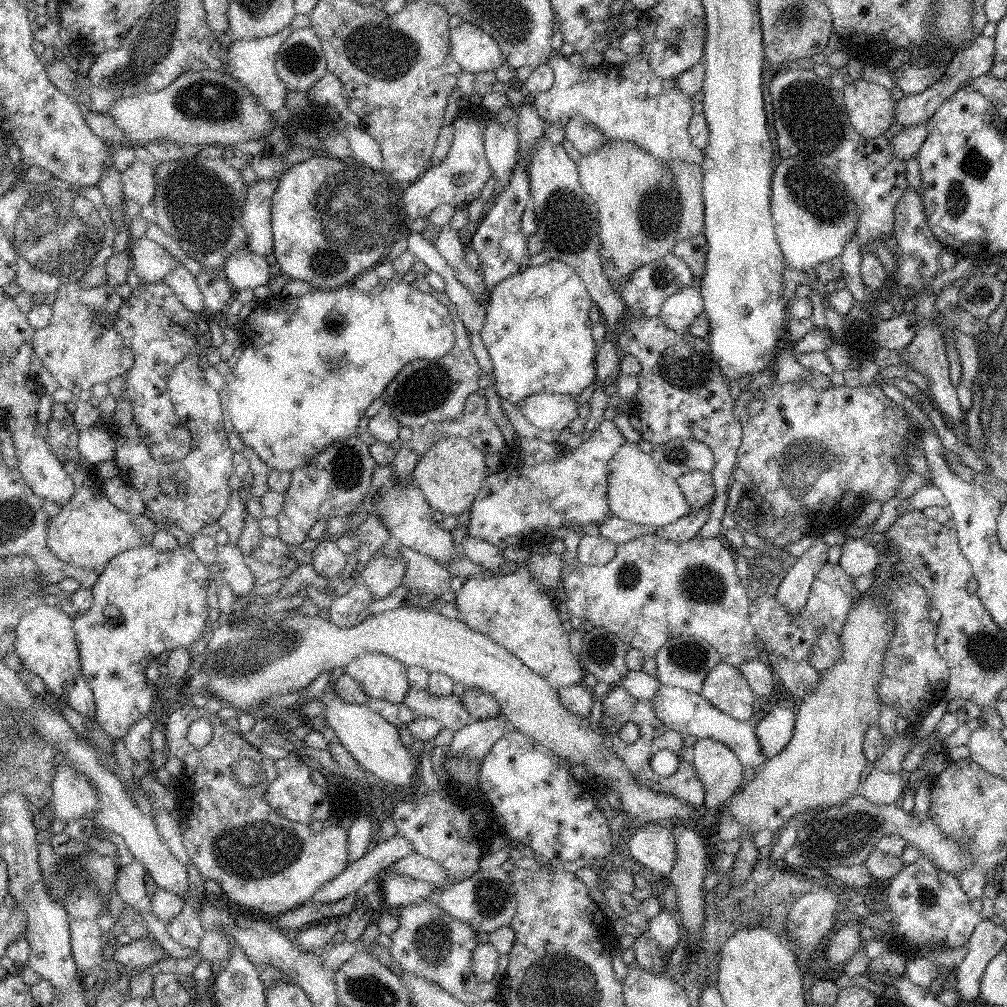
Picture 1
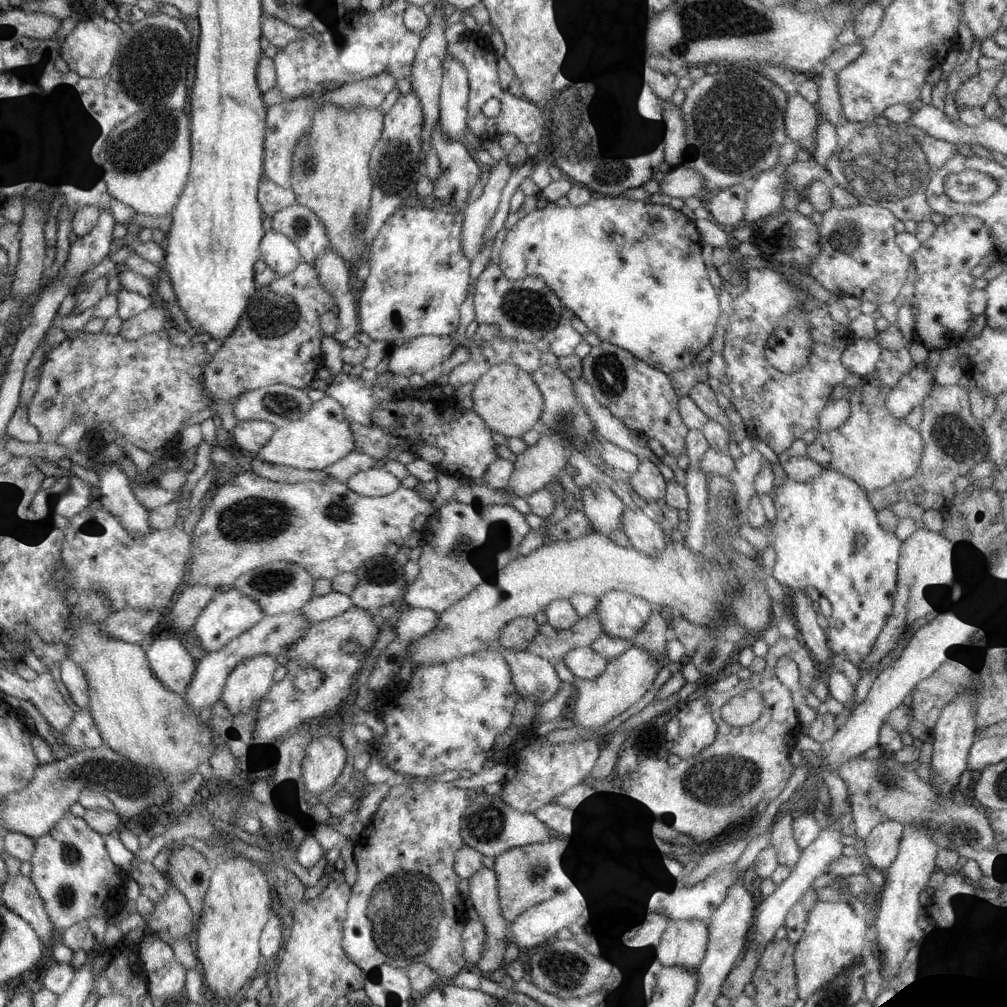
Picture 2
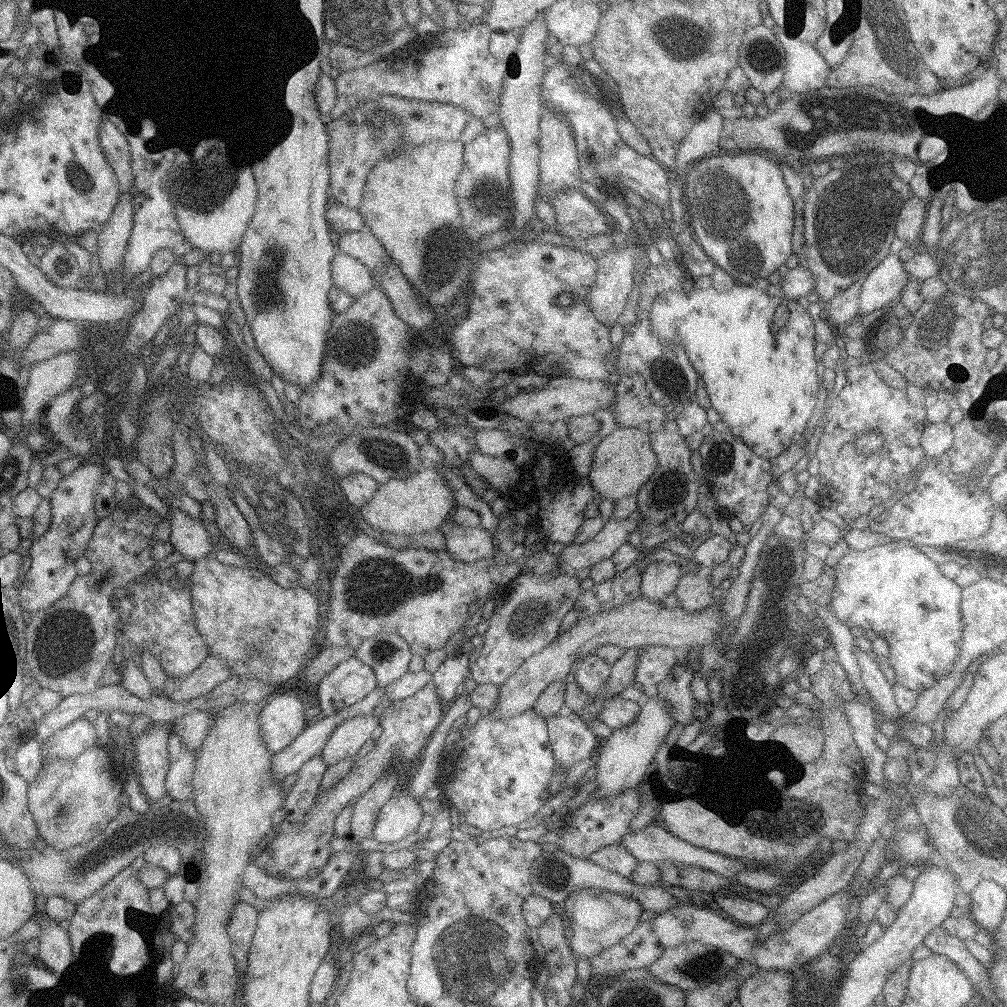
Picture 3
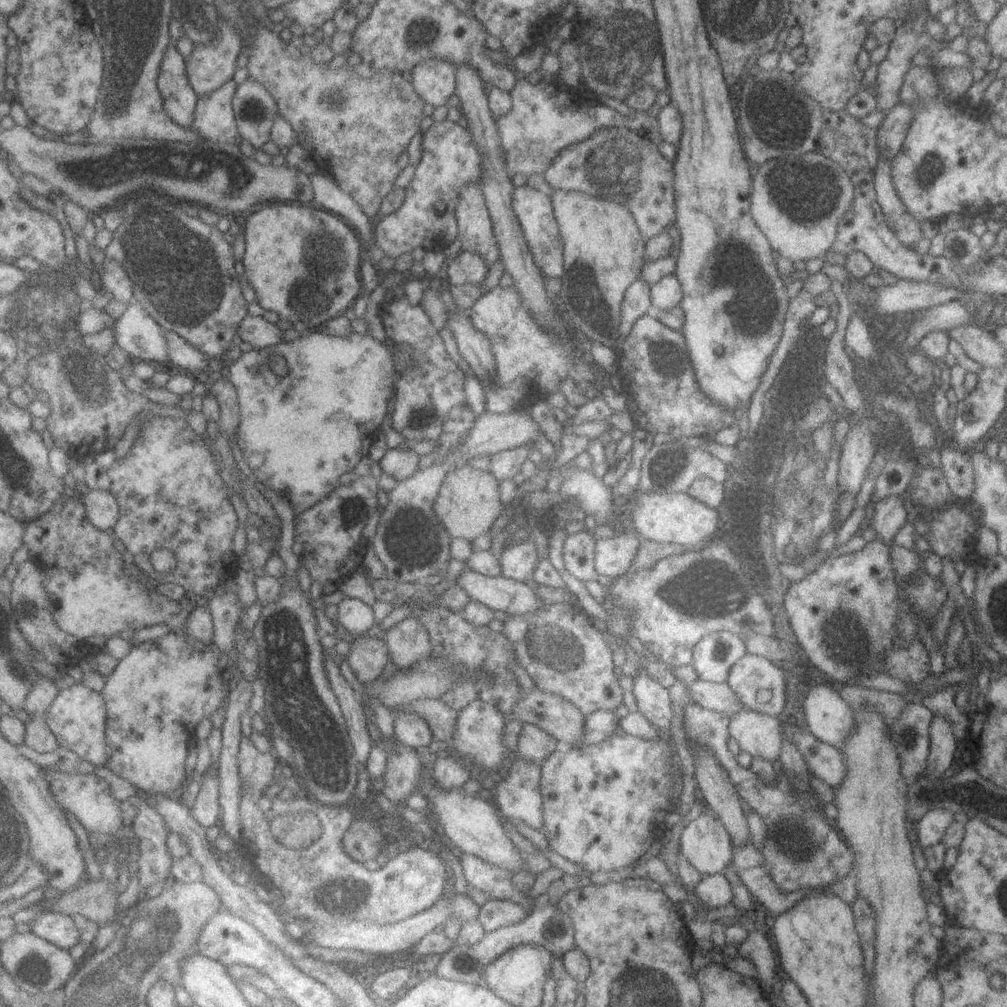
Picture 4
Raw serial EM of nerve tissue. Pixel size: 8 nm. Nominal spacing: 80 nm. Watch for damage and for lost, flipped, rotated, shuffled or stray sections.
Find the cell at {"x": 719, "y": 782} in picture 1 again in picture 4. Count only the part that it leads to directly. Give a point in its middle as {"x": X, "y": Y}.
{"x": 760, "y": 736}

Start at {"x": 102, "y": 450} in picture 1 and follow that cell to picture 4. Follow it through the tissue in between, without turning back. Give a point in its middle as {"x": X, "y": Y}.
{"x": 100, "y": 507}

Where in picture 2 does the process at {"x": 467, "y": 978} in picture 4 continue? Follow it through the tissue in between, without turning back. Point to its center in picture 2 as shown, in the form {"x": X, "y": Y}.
{"x": 488, "y": 824}

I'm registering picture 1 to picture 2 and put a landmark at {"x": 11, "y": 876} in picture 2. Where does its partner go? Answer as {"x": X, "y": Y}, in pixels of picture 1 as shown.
{"x": 993, "y": 916}

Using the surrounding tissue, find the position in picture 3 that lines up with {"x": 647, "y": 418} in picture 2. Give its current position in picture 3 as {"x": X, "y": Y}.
{"x": 734, "y": 499}

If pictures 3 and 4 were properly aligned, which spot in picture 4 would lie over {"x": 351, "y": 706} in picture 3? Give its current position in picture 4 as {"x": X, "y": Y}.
{"x": 759, "y": 708}

